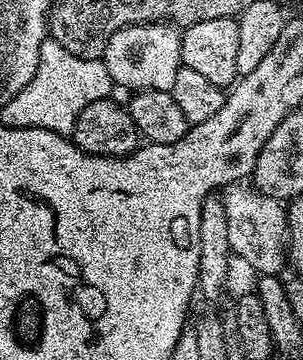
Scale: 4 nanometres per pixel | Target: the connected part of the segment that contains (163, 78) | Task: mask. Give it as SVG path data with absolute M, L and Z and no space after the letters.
M169 22L137 23L122 27L106 46L104 62L110 74L111 84L127 87L127 92L168 91L173 92L176 73L182 66L182 41L177 26Z

